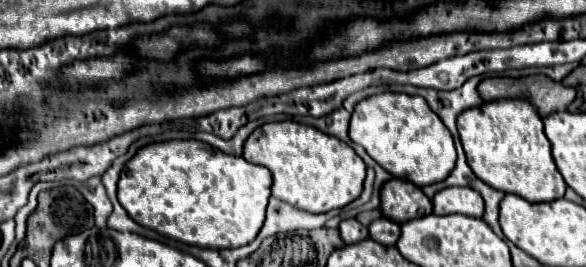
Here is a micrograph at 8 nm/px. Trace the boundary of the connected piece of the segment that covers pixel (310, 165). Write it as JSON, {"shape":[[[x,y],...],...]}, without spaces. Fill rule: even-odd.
{"shape":[[[295,120],[267,122],[255,128],[245,142],[243,158],[271,170],[275,198],[313,214],[341,208],[359,198],[363,190],[365,164],[357,152],[333,136]]]}

